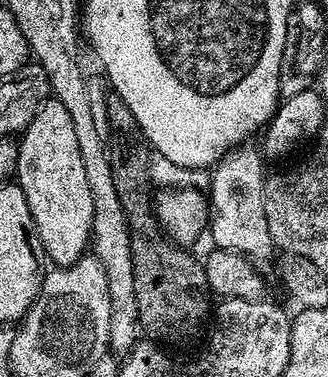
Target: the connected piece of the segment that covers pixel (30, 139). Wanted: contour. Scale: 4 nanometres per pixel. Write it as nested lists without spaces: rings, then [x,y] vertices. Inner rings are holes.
[[[56,100],[47,101],[46,105],[38,109],[28,128],[22,131],[18,142],[16,185],[24,192],[24,200],[28,200],[28,212],[32,212],[36,232],[42,241],[43,255],[49,261],[51,258],[55,267],[70,266],[83,258],[91,245],[94,228],[92,192],[84,176],[84,160],[80,156],[80,143],[76,141],[76,128],[64,104]]]

